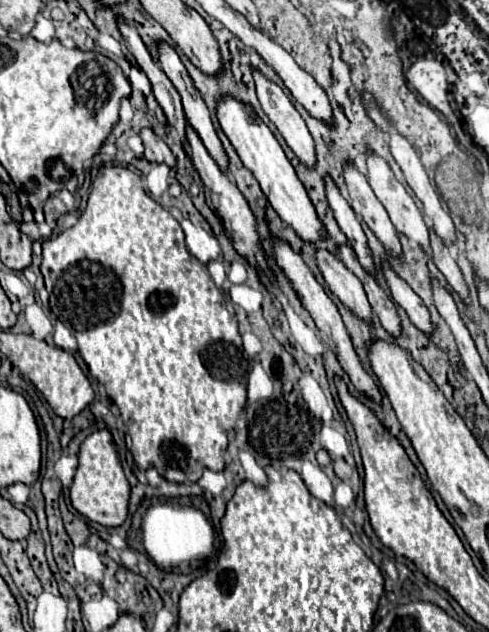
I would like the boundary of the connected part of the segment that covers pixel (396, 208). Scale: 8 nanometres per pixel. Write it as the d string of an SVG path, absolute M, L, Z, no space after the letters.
M368 156L368 182L376 194L376 198L386 208L394 228L404 234L408 240L420 244L420 248L430 254L430 228L416 208L412 196L404 190L404 186L394 178L388 164L376 156Z

